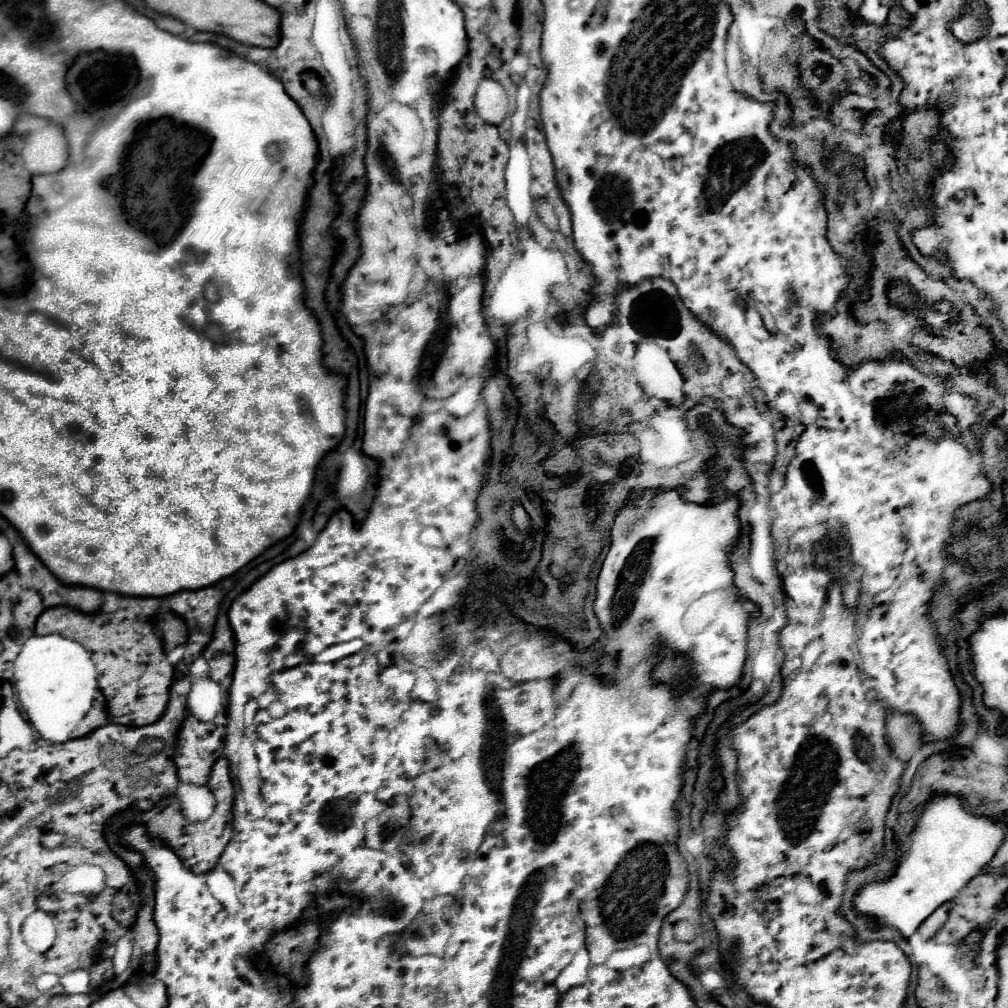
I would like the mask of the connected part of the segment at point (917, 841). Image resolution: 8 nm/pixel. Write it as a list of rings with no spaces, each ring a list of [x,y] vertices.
[[[935,793],[921,805],[913,833],[899,845],[895,873],[887,879],[861,885],[853,897],[853,911],[869,917],[875,929],[893,927],[909,939],[939,905],[955,899],[959,891],[983,871],[1003,841],[1005,821],[975,815],[963,807],[963,797]]]

